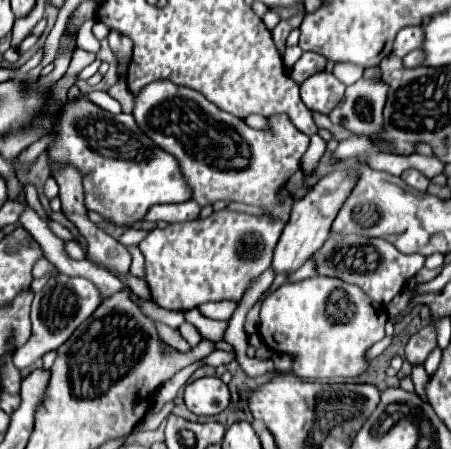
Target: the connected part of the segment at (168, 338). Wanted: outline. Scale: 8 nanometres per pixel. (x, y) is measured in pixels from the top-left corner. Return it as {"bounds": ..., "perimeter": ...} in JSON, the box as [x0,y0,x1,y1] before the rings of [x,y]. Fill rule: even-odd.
{"bounds":[155,322,191,352],"perimeter":[[[155,322],[155,324],[161,339],[172,348],[180,352],[187,352],[191,349],[191,346],[183,339],[178,329],[173,329],[160,322]]]}

